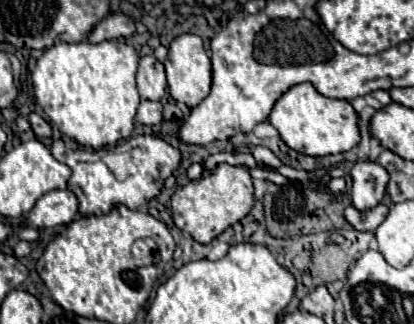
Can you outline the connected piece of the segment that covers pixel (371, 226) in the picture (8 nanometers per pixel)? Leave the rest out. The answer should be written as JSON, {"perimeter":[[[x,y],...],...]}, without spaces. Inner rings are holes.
{"perimeter":[[[379,203],[377,207],[369,209],[369,211],[363,211],[363,213],[357,211],[355,207],[347,207],[347,209],[345,209],[347,221],[349,221],[357,231],[375,231],[375,229],[383,223],[383,219],[387,217],[387,213],[389,213],[389,207],[383,205],[383,203]]]}

